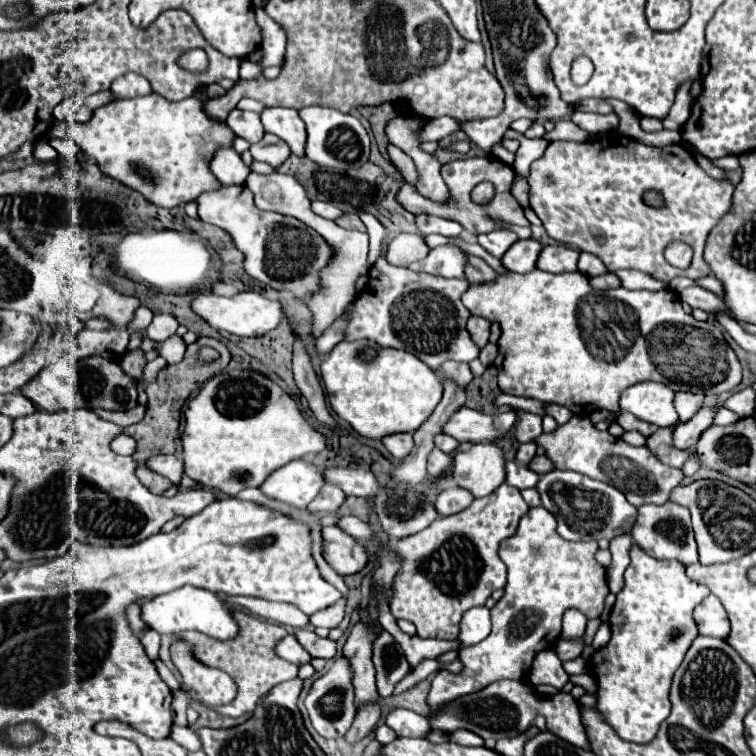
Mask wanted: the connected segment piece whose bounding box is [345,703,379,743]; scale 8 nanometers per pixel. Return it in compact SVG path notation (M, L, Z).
M371 703L371 705L361 707L359 713L355 715L355 721L353 721L351 729L345 735L347 743L357 743L363 737L367 737L369 731L377 725L377 721L379 721L379 705L377 703Z

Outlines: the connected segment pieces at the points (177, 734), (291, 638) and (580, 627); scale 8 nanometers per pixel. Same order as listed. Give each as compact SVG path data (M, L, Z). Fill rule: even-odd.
M173 725L169 737L171 737L173 741L181 743L181 745L183 745L185 749L189 749L189 751L199 751L199 749L201 749L201 741L199 741L199 737L195 735L195 731L193 731L191 727Z
M287 635L283 641L279 641L277 653L279 653L285 661L295 663L295 665L303 665L303 663L311 661L311 655L299 645L299 641L295 639L295 635Z
M569 609L563 615L563 633L561 633L561 637L565 637L565 639L581 639L583 633L585 633L585 625L587 625L585 615L581 615L581 611Z

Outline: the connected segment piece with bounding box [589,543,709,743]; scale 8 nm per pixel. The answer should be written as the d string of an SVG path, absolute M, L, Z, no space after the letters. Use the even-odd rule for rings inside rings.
M633 543L631 547L631 563L625 571L625 587L617 595L613 605L609 623L611 623L611 641L599 649L591 661L589 671L597 679L599 701L597 709L605 715L607 723L617 731L617 735L631 743L649 743L655 739L659 725L669 717L671 703L669 703L669 687L673 673L679 669L689 645L699 635L697 625L693 621L693 609L709 595L705 585L691 581L685 575L685 565L679 561L659 561L647 555L639 545Z

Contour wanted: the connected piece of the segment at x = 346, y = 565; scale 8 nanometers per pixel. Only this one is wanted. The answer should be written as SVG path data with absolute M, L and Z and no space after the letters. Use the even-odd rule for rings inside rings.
M323 527L323 555L341 575L353 575L367 567L365 547L339 527Z

